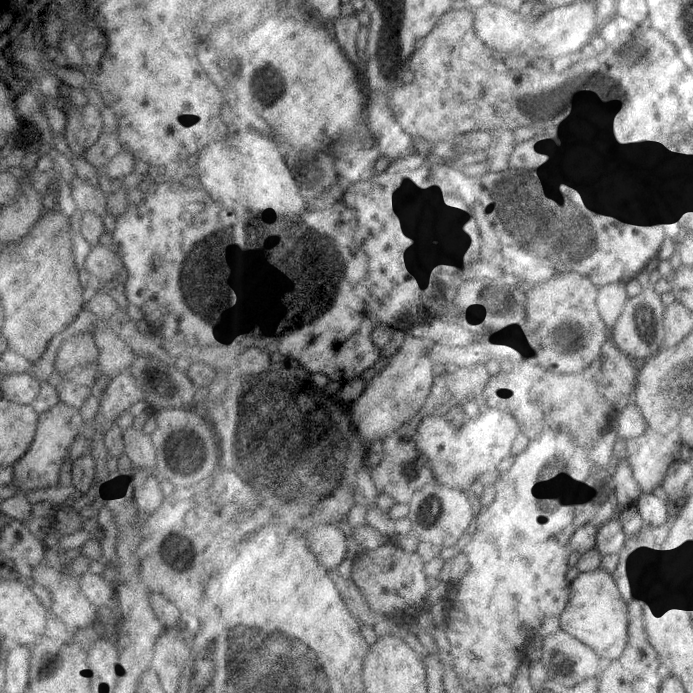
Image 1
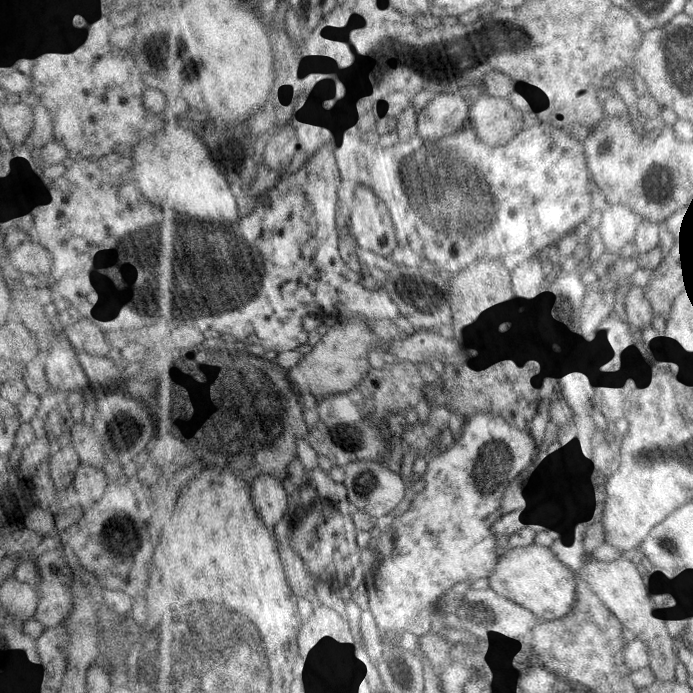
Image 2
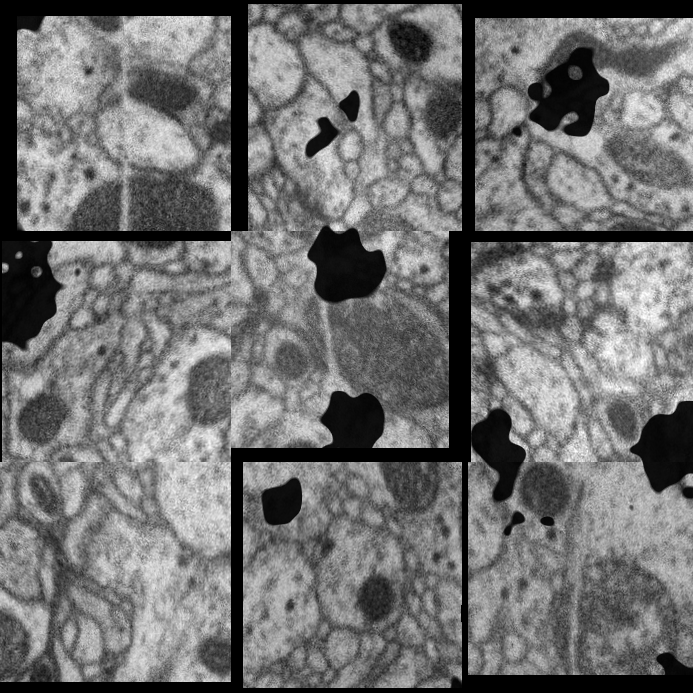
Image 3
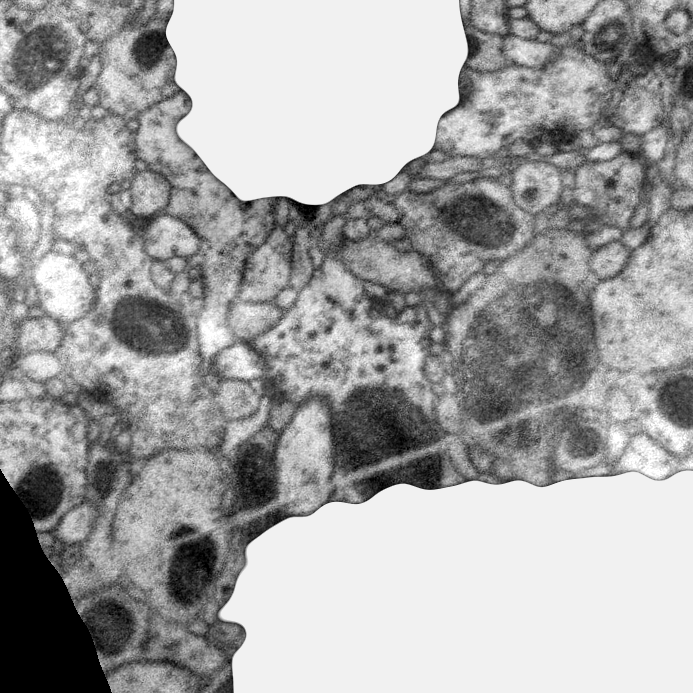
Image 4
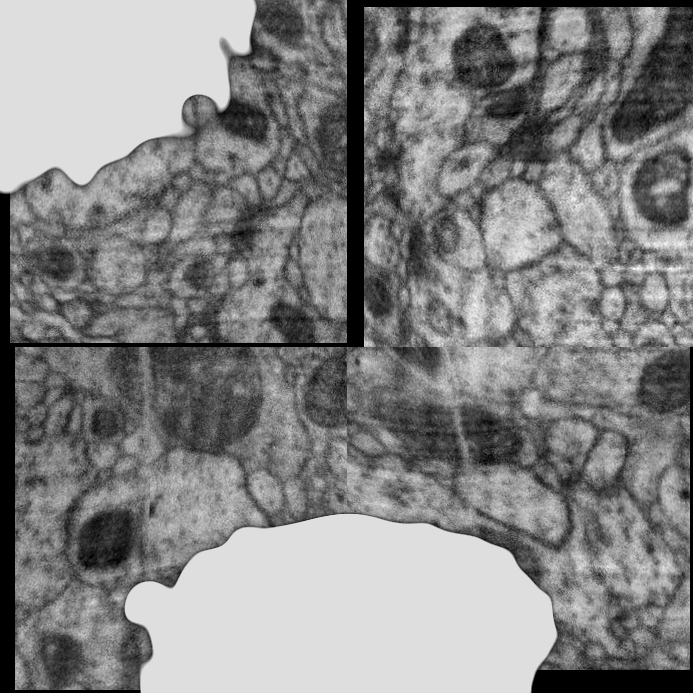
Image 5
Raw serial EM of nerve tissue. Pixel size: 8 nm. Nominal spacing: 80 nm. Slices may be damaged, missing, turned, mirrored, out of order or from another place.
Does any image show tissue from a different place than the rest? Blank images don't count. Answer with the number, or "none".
none

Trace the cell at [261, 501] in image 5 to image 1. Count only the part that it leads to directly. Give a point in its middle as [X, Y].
[328, 543]

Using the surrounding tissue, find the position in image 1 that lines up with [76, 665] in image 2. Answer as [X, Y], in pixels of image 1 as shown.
[132, 682]

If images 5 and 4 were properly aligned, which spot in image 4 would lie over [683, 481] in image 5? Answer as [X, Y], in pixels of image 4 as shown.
[246, 283]

